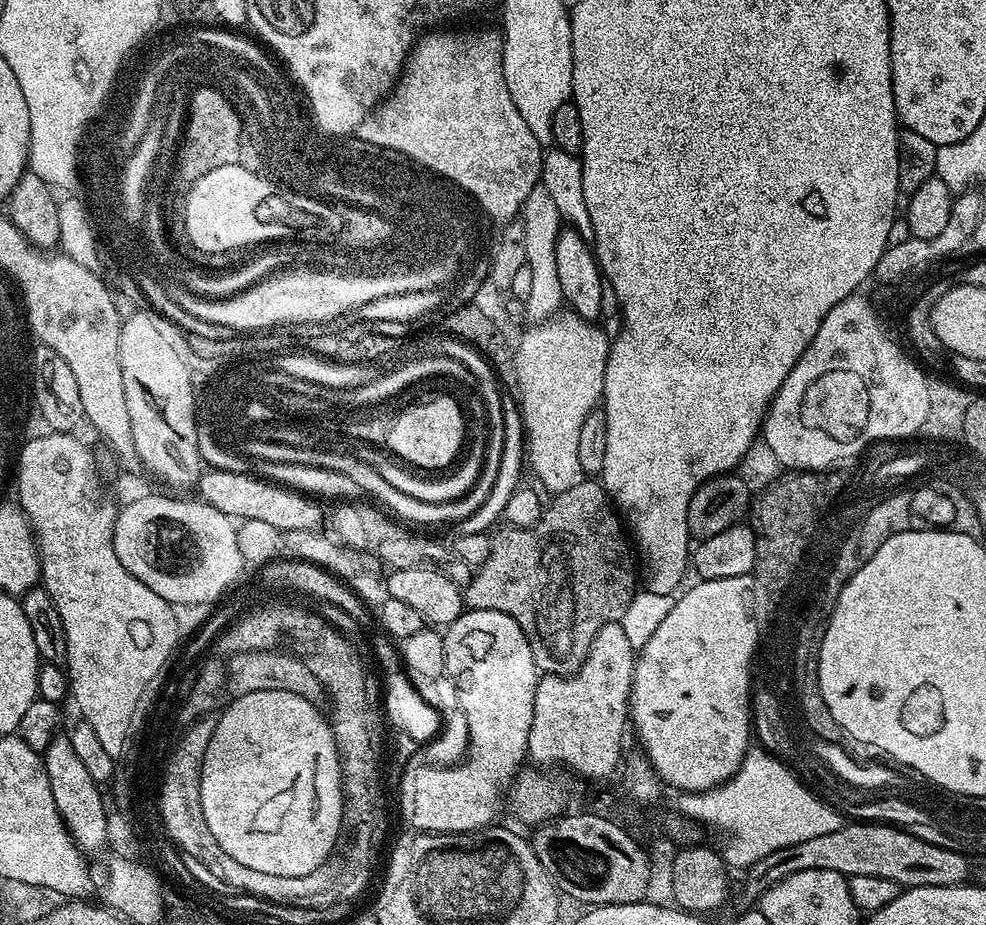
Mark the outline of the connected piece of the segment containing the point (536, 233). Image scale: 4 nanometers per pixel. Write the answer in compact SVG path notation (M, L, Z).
M543 186L530 190L530 198L526 198L522 209L522 221L525 226L525 238L522 241L526 250L525 262L531 269L531 293L526 309L533 316L533 321L540 322L561 311L564 298L562 282L558 282L558 269L554 263L554 248L562 227L562 219L557 204Z

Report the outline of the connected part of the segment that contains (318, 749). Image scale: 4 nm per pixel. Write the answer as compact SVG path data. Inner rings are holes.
M254 690L254 694L242 694L242 698L232 701L215 717L213 738L206 748L204 760L200 762L200 805L202 814L206 814L206 826L210 826L210 834L214 834L218 846L226 850L242 866L250 866L250 870L258 870L261 874L278 874L283 877L299 877L310 874L324 864L329 863L328 855L340 836L340 823L346 820L346 803L344 782L340 779L340 754L336 751L336 740L332 736L332 725L320 713L317 705L310 703L293 692L286 690Z

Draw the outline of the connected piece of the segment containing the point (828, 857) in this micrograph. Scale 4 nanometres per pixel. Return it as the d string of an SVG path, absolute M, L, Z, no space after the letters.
M848 822L843 828L834 830L834 834L821 834L807 842L794 842L794 846L774 850L766 854L766 858L754 862L743 873L744 889L740 892L740 900L744 906L755 905L767 888L782 878L790 878L790 874L798 874L798 870L834 870L846 877L870 874L877 878L890 878L890 882L898 882L901 889L954 886L969 879L968 860L965 853L924 841L907 827L895 823Z

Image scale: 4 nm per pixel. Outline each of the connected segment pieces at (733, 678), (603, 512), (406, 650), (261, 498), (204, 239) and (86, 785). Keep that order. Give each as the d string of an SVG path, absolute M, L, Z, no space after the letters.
M751 575L739 576L738 578L714 578L713 580L696 582L696 585L689 592L681 591L675 597L670 614L666 614L666 618L662 618L662 622L658 622L658 630L654 630L654 634L650 634L650 638L639 645L632 689L628 698L630 728L633 733L636 731L636 736L640 739L641 744L639 744L639 747L642 749L644 757L652 764L652 769L656 771L657 776L667 787L669 784L670 787L677 788L677 793L705 792L718 787L719 784L725 784L740 768L740 763L744 761L744 756L750 747L748 739L753 739L753 716L750 711L750 674L748 673L751 656L754 654L752 646L752 591L750 591L752 583L753 577Z
M586 478L570 490L555 493L541 512L544 513L540 521L529 528L504 528L492 536L490 558L486 558L482 567L475 569L471 582L463 589L464 603L469 609L498 610L502 614L510 614L510 618L522 626L522 634L526 634L530 642L534 662L541 673L573 676L582 662L586 662L586 654L598 630L602 630L604 624L619 621L626 606L630 606L635 598L638 568L625 525L604 491L603 483Z
M425 626L418 634L406 638L402 642L402 663L414 690L418 690L418 694L422 694L422 698L436 708L442 724L444 720L444 729L441 730L440 737L428 744L427 763L437 766L460 763L468 751L468 727L460 705L456 702L456 688L446 670L443 635Z
M216 470L216 478L206 473L204 481L198 485L199 499L205 504L213 504L227 516L243 518L244 520L257 519L266 522L274 528L288 533L294 530L317 531L325 523L326 512L323 512L315 499L307 498L304 494L285 488L281 484L271 483L255 474L225 472L221 478L222 470Z
M218 166L198 178L195 186L183 197L182 226L186 234L205 252L221 254L232 254L235 248L244 248L251 240L260 242L270 229L267 223L260 224L262 207L258 204L258 198L266 195L268 179L242 166Z
M58 734L53 738L42 754L42 759L46 778L50 778L50 794L54 794L54 804L58 806L58 814L64 819L64 827L85 853L98 851L110 840L106 800L104 796L100 797L101 785L94 778L90 778L90 773L78 759L78 754L74 754L74 746L68 741L67 735Z

